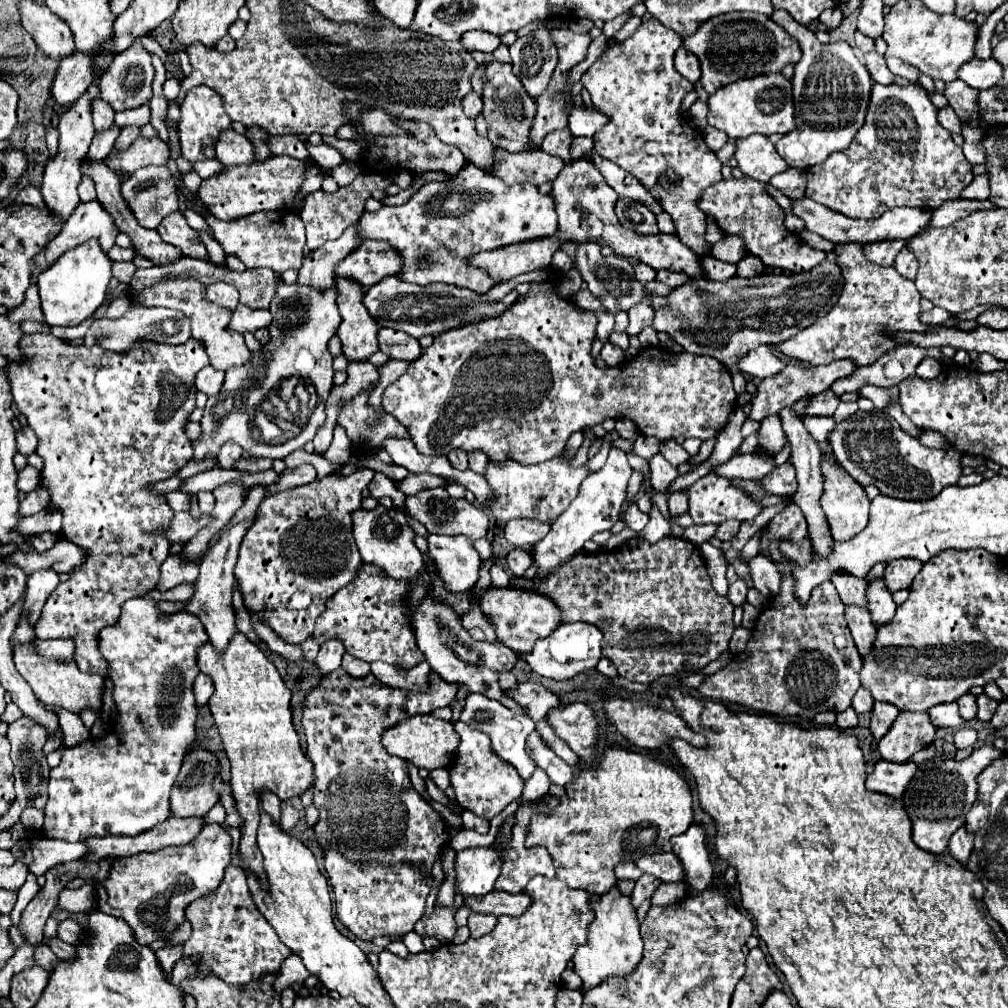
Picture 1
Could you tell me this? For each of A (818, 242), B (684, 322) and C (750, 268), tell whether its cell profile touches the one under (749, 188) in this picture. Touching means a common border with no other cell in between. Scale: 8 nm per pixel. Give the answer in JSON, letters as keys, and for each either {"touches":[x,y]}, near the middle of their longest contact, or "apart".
{"A":{"touches":[810,245]},"B":{"touches":[811,268]},"C":{"touches":[756,255]}}

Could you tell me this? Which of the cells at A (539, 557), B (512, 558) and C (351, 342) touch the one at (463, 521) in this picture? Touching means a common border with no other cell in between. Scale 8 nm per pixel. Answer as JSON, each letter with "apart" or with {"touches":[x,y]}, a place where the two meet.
{"A":"apart","B":"apart","C":"apart"}

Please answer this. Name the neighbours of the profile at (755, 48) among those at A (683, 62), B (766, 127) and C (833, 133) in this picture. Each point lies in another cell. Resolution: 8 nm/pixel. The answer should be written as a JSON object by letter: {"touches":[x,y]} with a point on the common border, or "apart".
{"A":{"touches":[697,59]},"B":{"touches":[742,79]},"C":{"touches":[792,36]}}

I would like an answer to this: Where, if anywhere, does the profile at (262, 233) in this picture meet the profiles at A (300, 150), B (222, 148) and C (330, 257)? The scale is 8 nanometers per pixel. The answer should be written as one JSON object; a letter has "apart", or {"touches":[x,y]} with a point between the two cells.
{"A":"apart","B":"apart","C":{"touches":[303,263]}}

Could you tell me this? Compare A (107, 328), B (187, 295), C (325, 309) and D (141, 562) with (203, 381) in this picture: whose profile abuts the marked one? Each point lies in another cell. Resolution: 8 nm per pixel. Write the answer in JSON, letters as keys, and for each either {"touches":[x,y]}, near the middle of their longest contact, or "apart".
{"A":"apart","B":{"touches":[217,369]},"C":{"touches":[221,387]},"D":{"touches":[197,373]}}

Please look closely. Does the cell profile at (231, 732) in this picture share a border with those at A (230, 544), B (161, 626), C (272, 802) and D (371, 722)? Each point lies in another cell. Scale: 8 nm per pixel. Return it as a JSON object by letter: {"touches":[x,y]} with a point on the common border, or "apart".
{"A":{"touches":[227,645]},"B":{"touches":[197,656]},"C":{"touches":[270,791]},"D":{"touches":[312,766]}}

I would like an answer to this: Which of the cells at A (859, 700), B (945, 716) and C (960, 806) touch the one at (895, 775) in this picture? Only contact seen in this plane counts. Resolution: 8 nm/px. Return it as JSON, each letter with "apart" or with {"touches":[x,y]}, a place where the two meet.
{"A":"apart","B":"apart","C":{"touches":[910,783]}}

